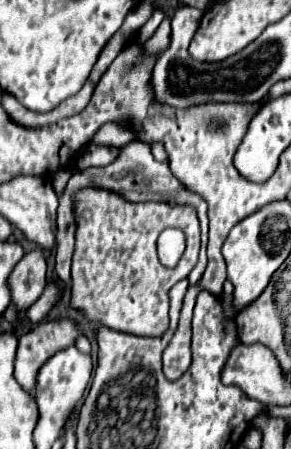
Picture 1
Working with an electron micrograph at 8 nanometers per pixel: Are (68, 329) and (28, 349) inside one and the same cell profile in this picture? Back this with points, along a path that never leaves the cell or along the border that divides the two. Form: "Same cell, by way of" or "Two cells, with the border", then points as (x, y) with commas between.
Same cell, by way of (28, 356)

